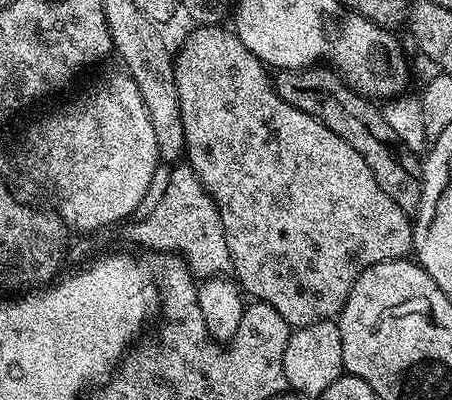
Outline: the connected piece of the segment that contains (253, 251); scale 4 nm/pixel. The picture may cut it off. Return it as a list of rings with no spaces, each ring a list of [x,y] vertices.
[[[198,24],[194,31],[182,42],[182,47],[176,50],[174,59],[174,83],[180,100],[180,112],[184,124],[184,136],[186,137],[185,161],[194,170],[200,180],[200,184],[210,194],[212,200],[219,209],[220,218],[224,224],[224,234],[227,237],[228,251],[231,252],[231,262],[234,265],[233,277],[237,285],[251,299],[268,304],[284,316],[284,320],[292,328],[307,326],[313,322],[324,322],[337,319],[341,314],[356,280],[368,267],[377,262],[391,262],[397,258],[406,258],[411,253],[414,244],[414,228],[407,211],[387,196],[384,188],[376,184],[376,176],[372,176],[372,168],[364,164],[364,156],[352,148],[336,132],[332,132],[320,120],[308,116],[308,112],[300,112],[300,108],[292,108],[274,91],[272,74],[269,69],[248,48],[244,48],[242,41],[238,39],[233,29],[222,24]]]

